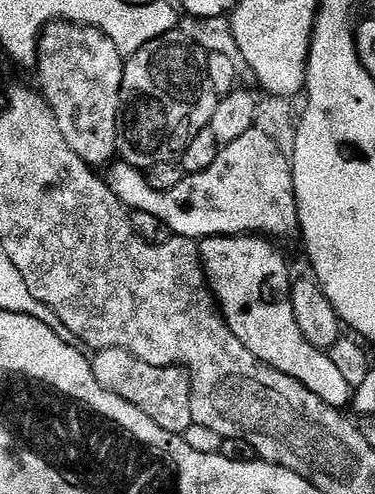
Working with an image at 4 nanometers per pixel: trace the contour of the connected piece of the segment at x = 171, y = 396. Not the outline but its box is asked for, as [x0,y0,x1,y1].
[90,348,195,434]

